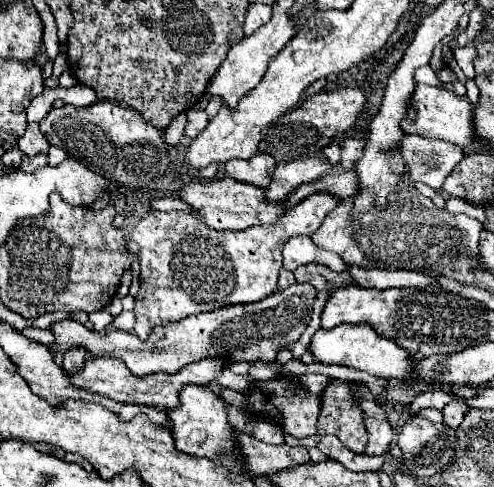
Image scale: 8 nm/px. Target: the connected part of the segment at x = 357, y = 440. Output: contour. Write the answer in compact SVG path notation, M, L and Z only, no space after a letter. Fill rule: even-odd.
M331 378L327 388L321 394L321 414L319 414L319 434L335 434L349 450L353 452L365 452L367 448L367 428L365 428L365 412L359 408L359 402L355 398L355 384L359 382L345 382Z

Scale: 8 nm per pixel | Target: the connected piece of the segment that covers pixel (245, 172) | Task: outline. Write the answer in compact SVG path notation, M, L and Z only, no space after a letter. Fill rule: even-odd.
M255 154L255 158L249 158L247 162L227 162L225 172L233 178L239 178L241 182L251 182L255 186L267 188L271 182L271 176L275 172L275 160L271 154Z

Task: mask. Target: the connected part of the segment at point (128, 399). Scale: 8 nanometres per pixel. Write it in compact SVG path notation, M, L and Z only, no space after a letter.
M91 358L83 364L81 372L71 374L71 384L125 404L149 404L149 406L155 404L163 408L177 408L179 392L189 384L199 384L199 366L187 364L177 374L149 374L139 378L139 376L133 376L127 370L125 362L119 358Z

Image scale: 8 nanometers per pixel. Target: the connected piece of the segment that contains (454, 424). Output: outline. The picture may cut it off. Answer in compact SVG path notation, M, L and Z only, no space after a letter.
M451 402L443 408L443 422L449 428L459 428L459 424L465 420L465 414L471 410L471 406L465 406L463 402Z

